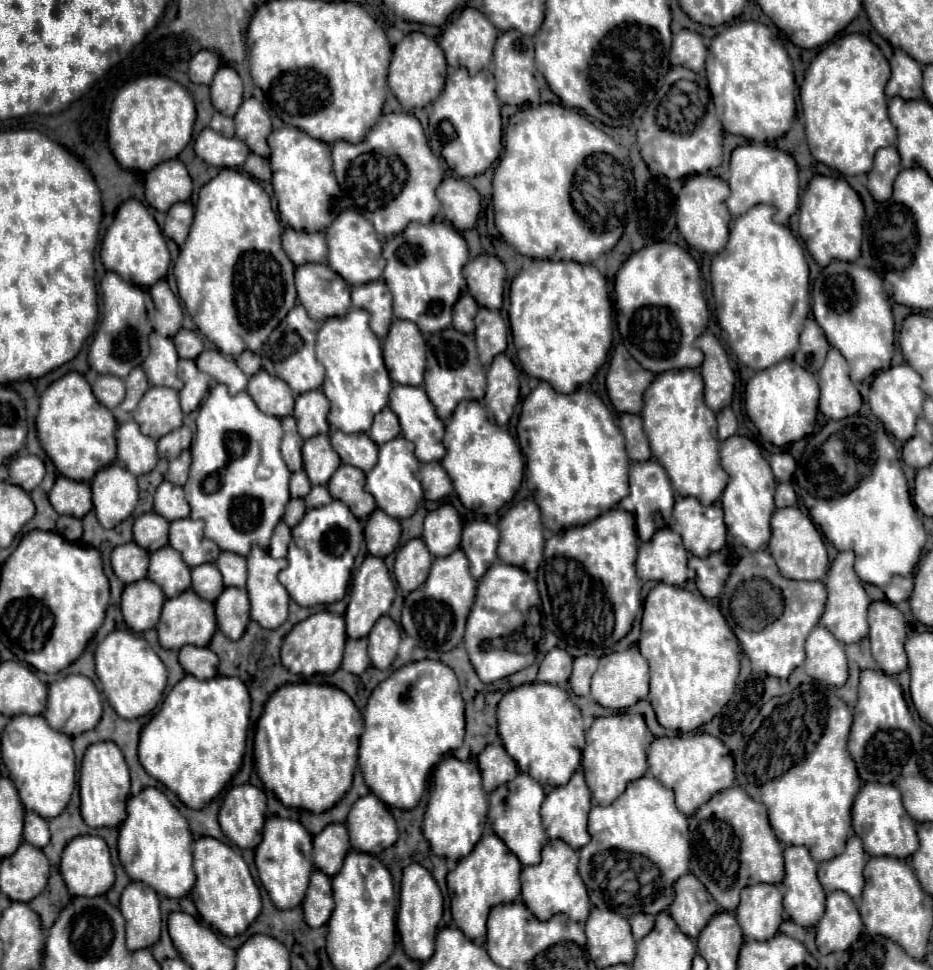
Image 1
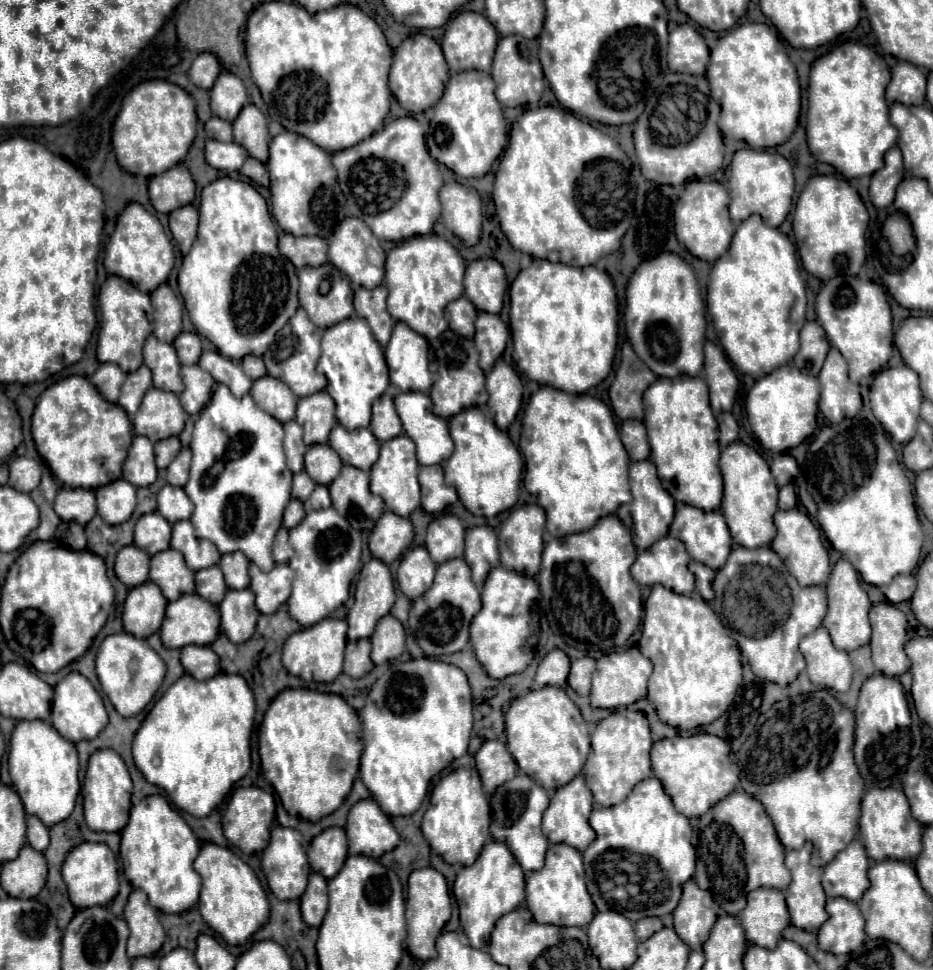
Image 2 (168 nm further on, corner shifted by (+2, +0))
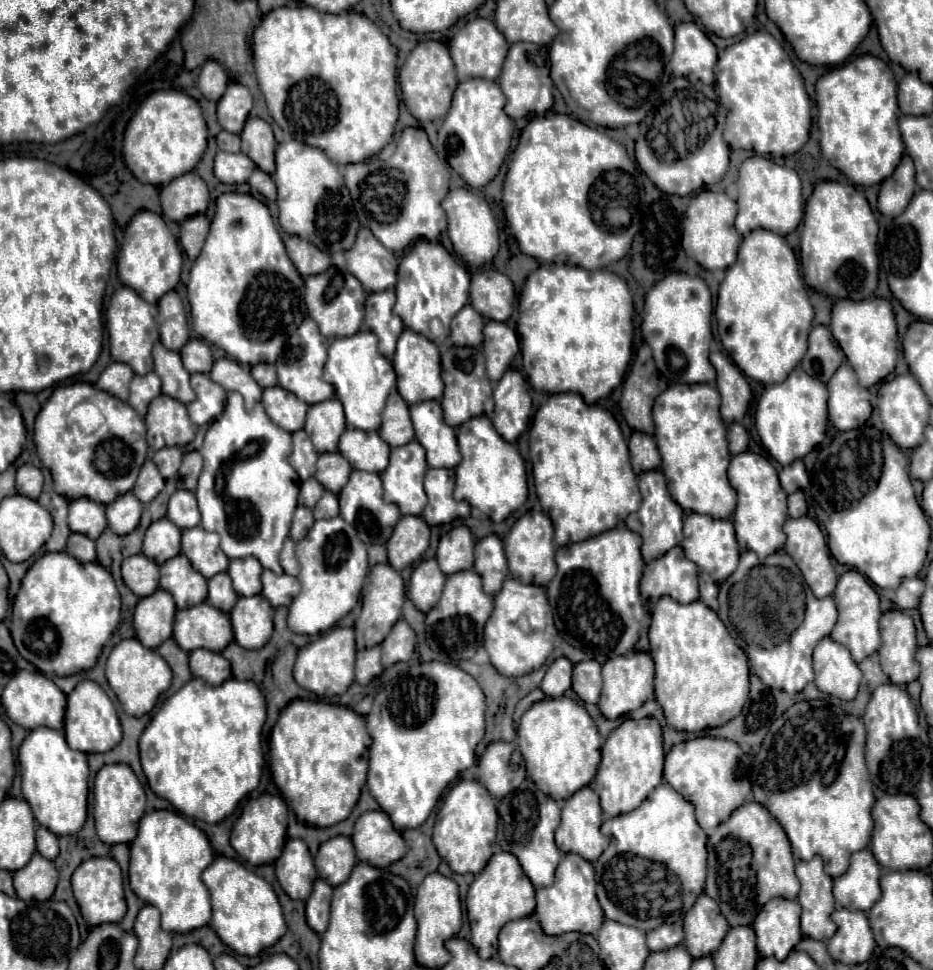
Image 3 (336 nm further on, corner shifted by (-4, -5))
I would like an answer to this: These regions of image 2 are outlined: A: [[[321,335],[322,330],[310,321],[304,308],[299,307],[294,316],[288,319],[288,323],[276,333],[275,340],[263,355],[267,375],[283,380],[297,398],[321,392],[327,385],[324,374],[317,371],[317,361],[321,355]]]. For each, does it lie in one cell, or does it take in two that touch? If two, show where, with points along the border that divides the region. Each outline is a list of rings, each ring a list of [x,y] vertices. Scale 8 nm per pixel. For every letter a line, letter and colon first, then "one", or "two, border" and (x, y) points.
A: one

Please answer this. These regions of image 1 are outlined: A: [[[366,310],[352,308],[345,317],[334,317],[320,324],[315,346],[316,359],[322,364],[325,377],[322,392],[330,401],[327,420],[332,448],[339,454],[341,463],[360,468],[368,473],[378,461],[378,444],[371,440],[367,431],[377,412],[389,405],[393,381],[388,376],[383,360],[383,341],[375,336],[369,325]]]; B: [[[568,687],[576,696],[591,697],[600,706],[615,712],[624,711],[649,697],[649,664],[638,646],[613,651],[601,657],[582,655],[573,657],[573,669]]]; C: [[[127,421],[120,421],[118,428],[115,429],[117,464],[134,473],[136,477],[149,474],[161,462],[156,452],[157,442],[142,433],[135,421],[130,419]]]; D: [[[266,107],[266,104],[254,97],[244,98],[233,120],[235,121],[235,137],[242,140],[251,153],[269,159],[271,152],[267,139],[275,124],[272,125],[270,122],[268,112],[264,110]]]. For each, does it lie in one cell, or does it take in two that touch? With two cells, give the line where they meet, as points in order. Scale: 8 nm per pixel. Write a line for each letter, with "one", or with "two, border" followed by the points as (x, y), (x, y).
A: two, border (330, 431), (337, 429), (347, 432), (363, 431), (366, 433)
B: two, border (599, 657), (598, 665), (590, 680), (591, 696)
C: one
D: one

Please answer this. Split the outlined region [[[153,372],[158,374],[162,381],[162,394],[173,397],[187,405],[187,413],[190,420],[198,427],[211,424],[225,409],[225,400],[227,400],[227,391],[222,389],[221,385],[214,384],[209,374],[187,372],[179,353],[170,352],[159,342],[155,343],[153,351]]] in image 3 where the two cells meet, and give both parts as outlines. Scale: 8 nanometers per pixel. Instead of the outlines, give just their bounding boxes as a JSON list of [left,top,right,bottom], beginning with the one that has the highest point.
[[153,342,195,405],[187,373,227,427]]

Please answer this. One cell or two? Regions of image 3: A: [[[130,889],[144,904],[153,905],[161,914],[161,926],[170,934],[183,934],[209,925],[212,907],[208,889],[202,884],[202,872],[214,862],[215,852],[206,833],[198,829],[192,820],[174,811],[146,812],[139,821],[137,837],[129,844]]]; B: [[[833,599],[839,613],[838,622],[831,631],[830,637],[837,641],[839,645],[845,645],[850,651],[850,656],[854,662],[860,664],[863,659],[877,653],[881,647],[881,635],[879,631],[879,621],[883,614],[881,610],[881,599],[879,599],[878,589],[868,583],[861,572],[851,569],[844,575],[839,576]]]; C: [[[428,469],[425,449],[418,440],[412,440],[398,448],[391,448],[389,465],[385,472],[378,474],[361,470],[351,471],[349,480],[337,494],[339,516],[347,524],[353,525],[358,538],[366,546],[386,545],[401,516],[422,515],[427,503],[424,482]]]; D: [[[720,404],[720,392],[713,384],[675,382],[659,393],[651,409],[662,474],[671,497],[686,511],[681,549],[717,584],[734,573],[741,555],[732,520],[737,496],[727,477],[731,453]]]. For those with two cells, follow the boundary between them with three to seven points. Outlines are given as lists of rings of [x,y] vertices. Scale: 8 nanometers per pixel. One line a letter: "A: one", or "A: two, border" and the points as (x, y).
A: one
B: one
C: two, border (379, 474), (382, 484), (382, 498), (386, 502), (395, 504), (401, 515)
D: two, border (686, 512), (700, 512), (717, 518), (731, 519)

